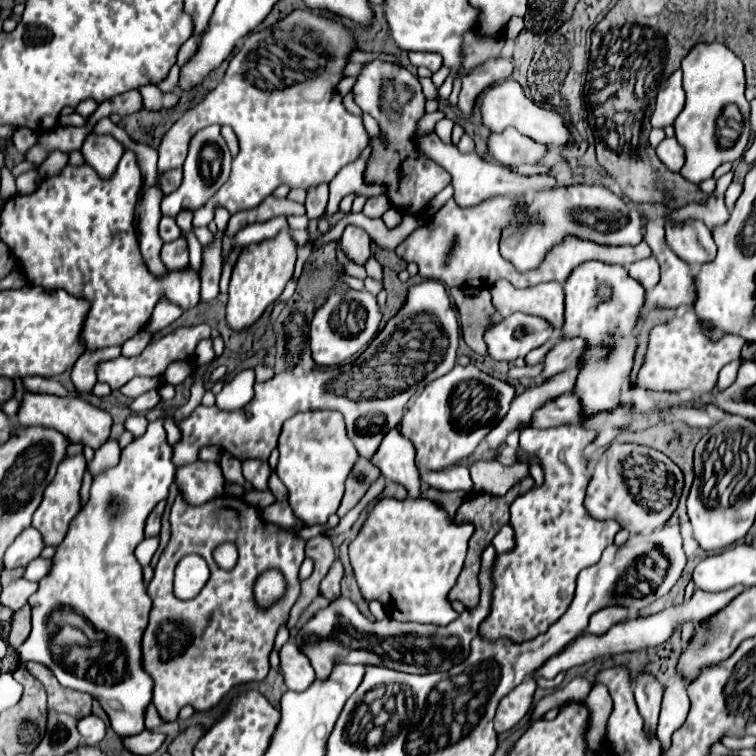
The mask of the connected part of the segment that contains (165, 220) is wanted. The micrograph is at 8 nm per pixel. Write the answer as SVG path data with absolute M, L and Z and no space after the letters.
M162 217L160 227L158 227L158 235L164 243L170 243L170 241L176 241L180 237L180 229L172 217Z

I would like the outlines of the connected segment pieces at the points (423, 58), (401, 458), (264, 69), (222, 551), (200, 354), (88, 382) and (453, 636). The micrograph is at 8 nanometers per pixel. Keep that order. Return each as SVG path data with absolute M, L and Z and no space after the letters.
M410 53L410 61L416 67L420 67L420 65L428 67L432 73L442 67L442 57L438 53Z
M392 429L382 439L378 451L372 457L372 463L386 479L404 485L408 497L420 497L420 471L414 457L416 449L412 441L402 437L398 429Z
M294 9L276 25L262 31L252 31L244 37L242 47L230 57L224 79L170 127L158 149L158 171L162 173L174 169L174 162L180 162L180 168L183 166L188 141L192 139L194 129L204 129L204 123L228 123L238 137L240 153L232 161L230 179L205 205L193 212L194 227L208 226L214 218L216 207L224 207L230 213L258 207L280 185L288 185L290 189L310 189L318 187L320 183L330 183L344 165L358 159L360 151L370 143L370 137L364 129L362 117L348 113L342 103L342 95L336 91L336 85L344 77L348 57L356 47L358 41L352 29L336 19L322 17L322 13L312 9Z
M224 543L214 549L214 559L218 561L218 565L234 565L236 557L238 557L238 551L234 543Z
M212 339L202 341L200 347L196 347L196 363L210 363L214 359L214 349L212 349Z
M102 347L96 351L86 351L72 367L72 381L80 393L92 395L92 387L96 383L96 365L100 361L108 361L120 355L120 347Z
M490 543L482 553L482 569L480 569L480 589L482 599L476 609L464 611L462 621L464 623L448 623L444 627L440 625L422 625L422 623L400 623L392 621L390 617L382 621L368 621L358 607L346 599L338 597L328 607L314 613L314 617L302 625L302 629L296 635L296 647L308 655L316 677L324 679L332 671L332 665L336 661L350 661L350 663L362 663L362 665L386 665L388 669L404 671L404 673L432 673L432 671L448 671L470 653L470 641L478 633L480 621L488 615L488 601L492 591L490 571L492 561L496 557L496 549Z

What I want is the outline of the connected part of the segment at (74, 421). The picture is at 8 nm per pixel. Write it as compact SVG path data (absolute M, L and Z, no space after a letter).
M30 391L24 393L24 399L20 403L16 417L22 427L54 427L60 433L64 433L68 441L84 443L84 445L90 445L92 449L98 449L100 445L104 445L104 441L108 441L110 425L112 425L112 419L106 411L92 407L82 397L74 397L74 395L58 397L48 393L30 393Z

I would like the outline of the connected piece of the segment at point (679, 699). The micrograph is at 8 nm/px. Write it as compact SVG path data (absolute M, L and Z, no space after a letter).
M676 677L664 691L662 699L662 709L660 709L660 719L658 719L658 737L662 741L662 749L668 749L672 733L686 721L690 709L690 699L686 693L684 681Z

